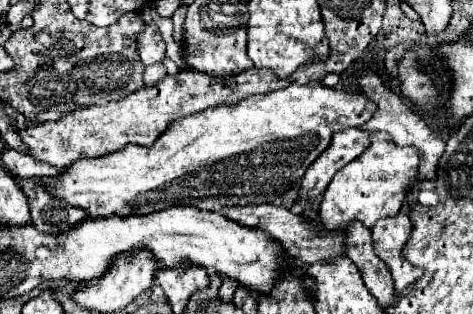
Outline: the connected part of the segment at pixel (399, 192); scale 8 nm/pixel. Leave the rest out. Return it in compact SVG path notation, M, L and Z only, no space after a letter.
M372 133L370 147L360 157L356 157L356 161L350 161L332 177L328 189L322 195L318 211L320 223L334 231L350 225L352 221L360 221L366 223L366 227L372 227L382 217L394 217L404 203L410 183L418 177L420 157L422 155L414 147L394 145L388 133Z

